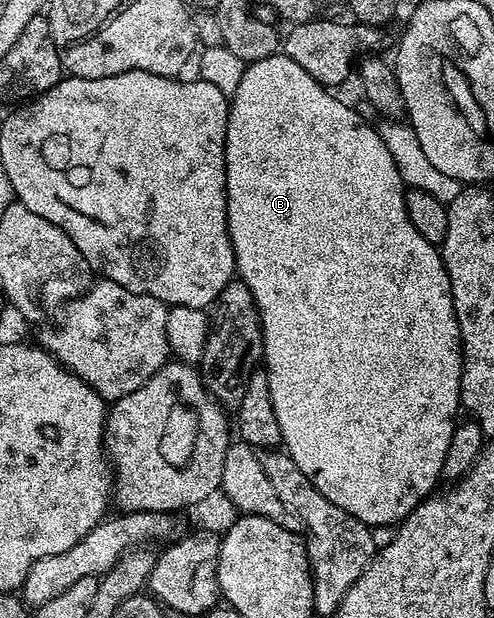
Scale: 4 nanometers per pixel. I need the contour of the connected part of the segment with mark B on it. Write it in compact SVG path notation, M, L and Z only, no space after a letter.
M274 54L256 60L253 64L246 64L245 73L235 94L229 102L229 121L227 122L227 138L225 139L225 173L227 174L227 226L229 227L229 237L233 247L233 263L235 265L236 275L251 290L251 298L255 298L257 303L257 313L261 319L261 337L263 338L263 370L267 374L267 382L271 386L271 406L275 406L275 418L279 422L281 431L281 444L284 451L303 470L303 474L311 482L319 494L327 498L327 502L335 502L339 510L347 510L351 518L359 522L368 524L392 524L400 525L401 521L406 520L428 496L434 495L437 480L442 479L443 462L447 455L447 446L450 445L451 436L455 427L455 421L458 419L457 412L461 408L461 331L459 322L455 314L455 306L451 298L451 282L447 278L447 270L441 261L441 253L438 245L427 242L415 226L411 226L411 218L407 218L405 209L405 184L399 178L399 170L395 170L395 162L391 159L391 154L387 146L383 146L383 138L377 133L376 127L368 124L355 109L349 104L344 104L339 97L333 96L330 89L324 84L315 82L299 62L291 62L291 58L284 54Z

